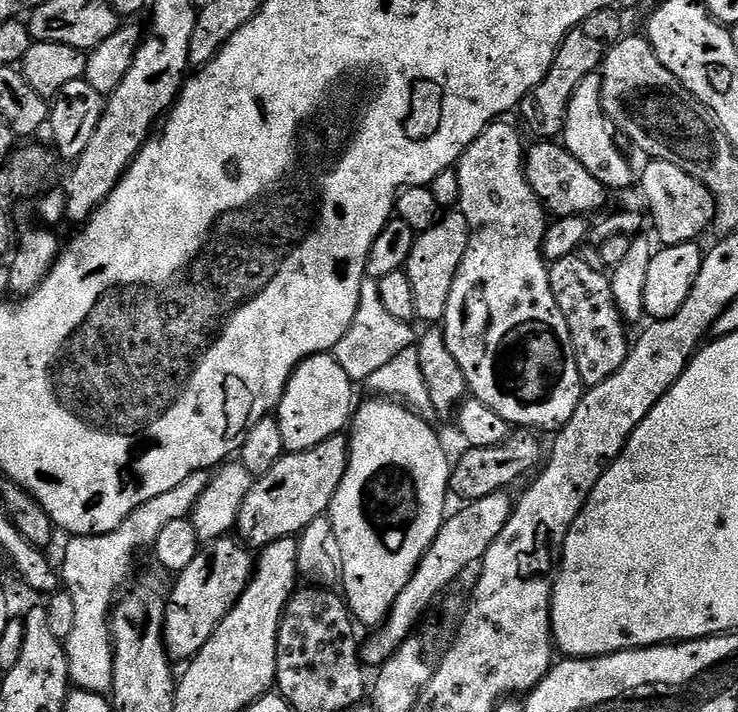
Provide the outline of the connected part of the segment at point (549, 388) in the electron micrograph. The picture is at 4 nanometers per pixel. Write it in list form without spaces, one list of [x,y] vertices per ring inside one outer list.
[[[508,122],[489,124],[454,165],[460,195],[458,210],[466,218],[469,234],[462,266],[458,266],[454,286],[450,286],[450,302],[446,302],[442,331],[446,346],[450,346],[450,354],[454,354],[458,366],[462,366],[469,393],[475,399],[486,402],[494,414],[502,414],[505,422],[517,429],[559,430],[574,414],[586,389],[578,374],[570,326],[566,326],[566,318],[562,310],[558,310],[554,290],[550,290],[549,265],[543,250],[544,231],[550,220],[524,176],[526,144],[504,123]]]

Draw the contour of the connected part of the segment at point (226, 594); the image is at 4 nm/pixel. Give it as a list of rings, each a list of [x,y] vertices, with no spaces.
[[[223,538],[212,543],[205,543],[200,552],[175,577],[176,585],[172,588],[172,593],[167,593],[164,606],[164,646],[168,650],[168,655],[173,661],[187,662],[210,642],[210,634],[214,634],[216,627],[226,618],[226,614],[238,602],[238,598],[246,590],[246,586],[252,581],[252,570],[254,567],[254,556],[251,551],[239,539]]]

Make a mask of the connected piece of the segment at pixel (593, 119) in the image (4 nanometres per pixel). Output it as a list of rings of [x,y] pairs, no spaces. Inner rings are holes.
[[[599,71],[590,73],[586,78],[582,78],[582,82],[578,82],[578,90],[574,90],[570,106],[566,110],[562,146],[574,158],[578,158],[578,162],[582,162],[582,166],[586,166],[586,170],[590,170],[590,174],[594,174],[594,178],[598,178],[598,182],[603,184],[605,189],[628,188],[631,184],[633,187],[632,164],[620,153],[620,148],[612,137],[613,129],[602,110],[601,94]]]

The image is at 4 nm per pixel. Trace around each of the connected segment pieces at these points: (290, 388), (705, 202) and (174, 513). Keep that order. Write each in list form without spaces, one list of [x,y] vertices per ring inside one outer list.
[[[320,353],[304,359],[292,372],[276,411],[279,429],[282,430],[282,442],[285,451],[289,453],[312,449],[313,446],[322,443],[324,440],[339,435],[349,425],[354,410],[354,403],[352,404],[354,400],[353,388],[355,388],[354,382],[338,364],[335,355]]]
[[[649,159],[647,163],[644,173],[641,176],[639,173],[638,188],[640,184],[645,198],[648,199],[647,211],[650,213],[651,223],[652,220],[656,223],[656,232],[661,240],[659,243],[667,246],[699,241],[699,236],[711,229],[712,219],[716,213],[716,203],[710,190],[706,190],[706,186],[702,186],[698,178],[670,162]]]
[[[208,472],[190,474],[190,478],[174,486],[174,490],[158,494],[158,498],[150,498],[150,502],[138,506],[118,530],[108,535],[73,536],[67,541],[60,576],[65,591],[74,601],[74,630],[70,630],[70,638],[63,641],[63,645],[68,655],[69,681],[79,691],[111,693],[114,654],[110,617],[118,593],[129,583],[140,548],[151,549],[166,522],[189,519],[209,479]]]

